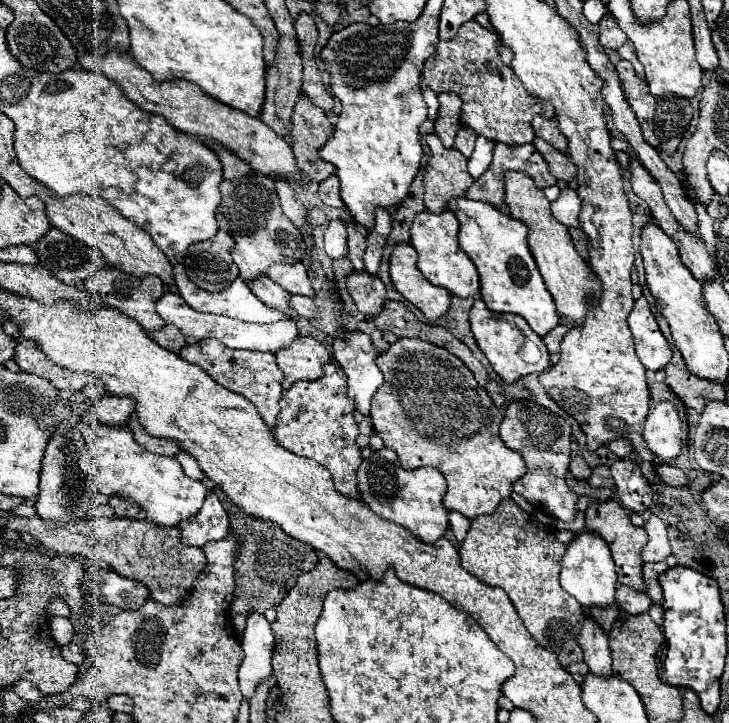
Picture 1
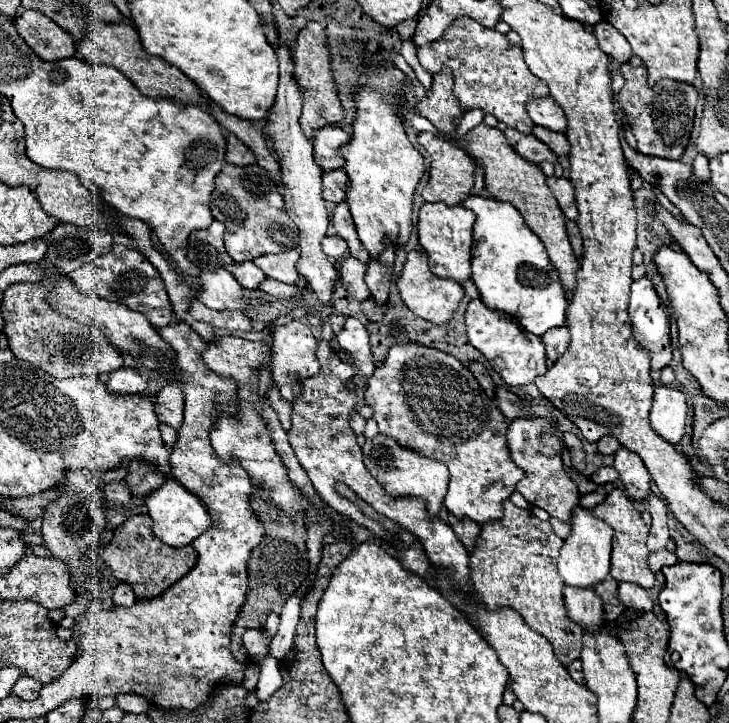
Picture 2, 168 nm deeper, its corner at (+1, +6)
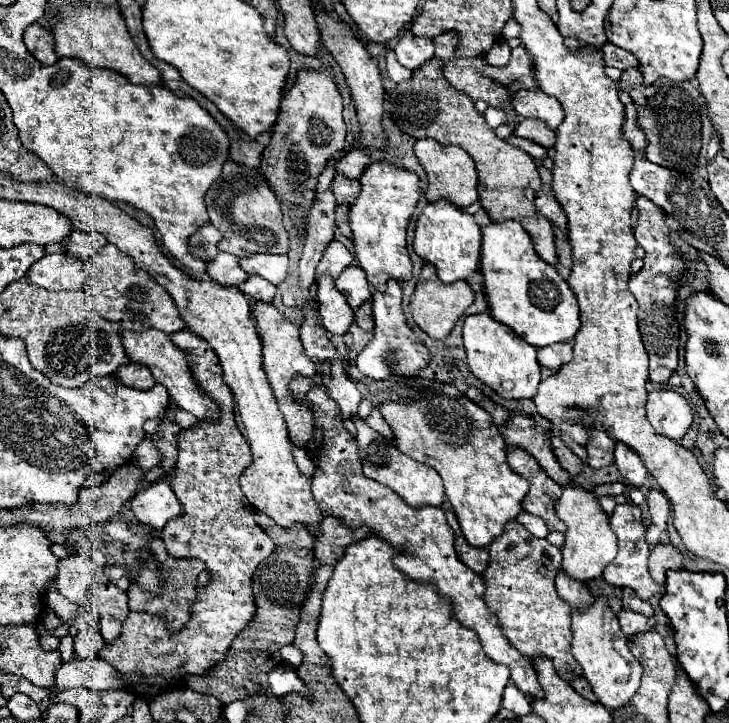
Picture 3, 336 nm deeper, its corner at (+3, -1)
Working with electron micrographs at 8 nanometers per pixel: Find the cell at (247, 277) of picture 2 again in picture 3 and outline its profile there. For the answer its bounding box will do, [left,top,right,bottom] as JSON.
[206,253,248,287]

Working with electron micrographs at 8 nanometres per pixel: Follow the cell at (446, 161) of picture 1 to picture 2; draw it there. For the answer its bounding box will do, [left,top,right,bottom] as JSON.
[418,132,476,206]

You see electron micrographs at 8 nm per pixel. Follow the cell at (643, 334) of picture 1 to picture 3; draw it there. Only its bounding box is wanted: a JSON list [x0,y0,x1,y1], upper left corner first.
[630,197,684,383]

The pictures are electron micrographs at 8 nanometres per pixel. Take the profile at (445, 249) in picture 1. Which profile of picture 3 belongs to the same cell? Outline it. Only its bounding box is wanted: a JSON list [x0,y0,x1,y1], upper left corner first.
[414,201,482,283]

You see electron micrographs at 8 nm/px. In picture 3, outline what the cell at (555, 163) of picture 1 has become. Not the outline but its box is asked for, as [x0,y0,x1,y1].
[516,119,556,149]

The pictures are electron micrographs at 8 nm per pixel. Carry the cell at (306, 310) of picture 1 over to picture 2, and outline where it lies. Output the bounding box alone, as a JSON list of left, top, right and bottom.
[258,278,306,300]

